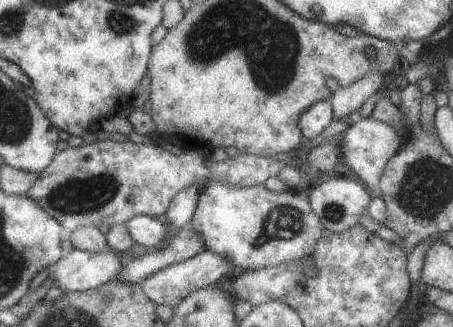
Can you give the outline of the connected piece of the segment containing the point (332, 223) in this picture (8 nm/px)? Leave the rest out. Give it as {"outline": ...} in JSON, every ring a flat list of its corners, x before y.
{"outline":[[336,174,309,190,311,210,319,217,321,225,333,233,345,232,359,223,372,197,361,182]]}

